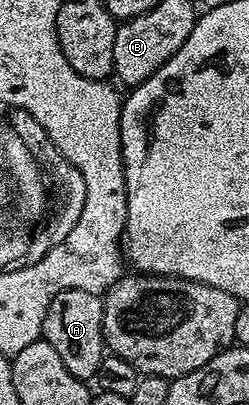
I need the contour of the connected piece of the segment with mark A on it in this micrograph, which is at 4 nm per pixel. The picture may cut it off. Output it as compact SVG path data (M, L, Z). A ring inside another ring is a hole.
M81 290L62 292L47 308L41 329L44 341L49 342L55 352L59 352L63 364L67 364L67 372L79 379L92 379L107 353L103 332L104 311L105 303L98 295Z

